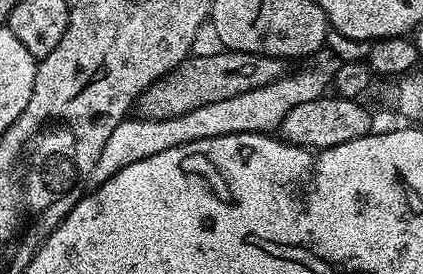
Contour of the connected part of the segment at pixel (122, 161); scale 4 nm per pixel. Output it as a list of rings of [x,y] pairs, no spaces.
[[[325,48],[315,55],[314,61],[308,64],[313,66],[296,70],[293,74],[292,71],[285,73],[283,78],[274,80],[274,84],[254,88],[254,92],[242,92],[242,96],[230,96],[230,100],[218,100],[218,104],[206,104],[206,108],[194,108],[194,112],[186,112],[182,116],[174,116],[168,120],[150,120],[139,116],[125,118],[118,124],[118,128],[114,128],[114,132],[110,132],[110,140],[106,140],[102,156],[98,156],[98,164],[94,164],[91,185],[98,187],[110,180],[114,172],[126,168],[126,164],[138,164],[138,160],[146,156],[158,156],[158,152],[166,152],[166,148],[190,144],[194,140],[206,140],[210,136],[279,131],[286,112],[298,108],[298,104],[307,104],[310,100],[325,97],[334,73],[330,50]]]

